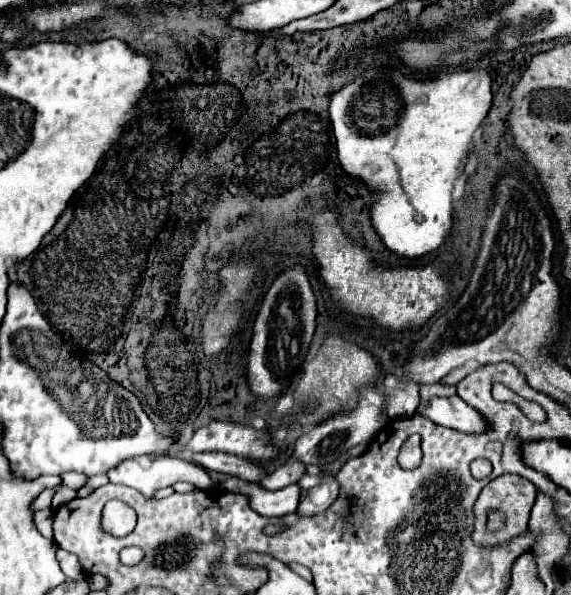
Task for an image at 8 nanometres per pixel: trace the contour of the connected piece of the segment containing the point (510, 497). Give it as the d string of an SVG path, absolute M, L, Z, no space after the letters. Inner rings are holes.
M504 474L496 480L492 480L488 486L484 486L484 490L480 492L476 506L474 506L474 530L470 538L478 545L483 547L493 547L500 544L510 542L512 538L520 536L526 532L528 528L528 516L530 516L530 508L534 504L536 498L536 486L516 474ZM488 508L496 508L502 510L506 514L506 526L504 530L498 530L496 534L488 534L484 532L484 514L488 512Z

